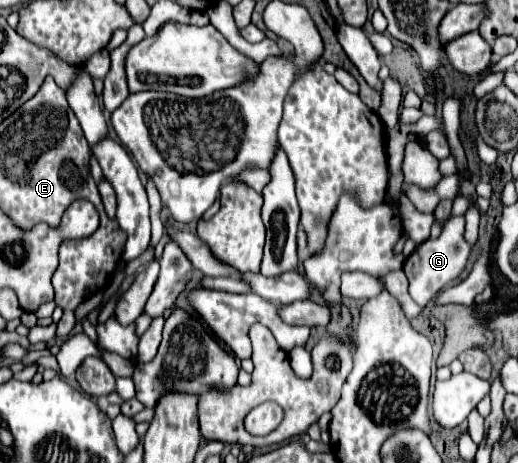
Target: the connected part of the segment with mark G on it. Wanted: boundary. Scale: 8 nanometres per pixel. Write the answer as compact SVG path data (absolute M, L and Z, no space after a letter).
M454 215L450 217L444 227L440 237L436 239L426 239L424 243L420 243L414 253L404 261L404 273L410 281L410 295L412 299L420 305L426 307L428 303L432 303L436 299L436 295L448 285L452 283L456 277L460 277L460 273L466 269L466 263L470 261L470 255L474 253L474 245L470 245L464 239L464 215Z

